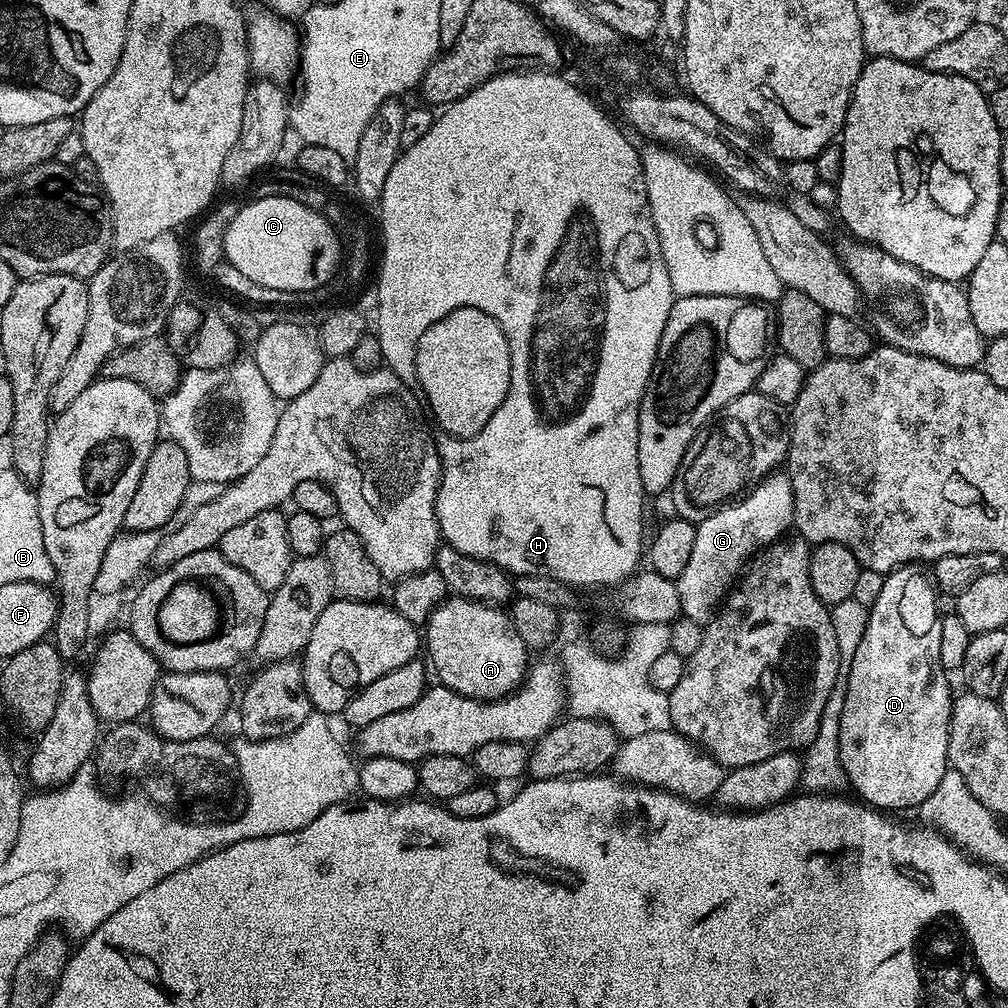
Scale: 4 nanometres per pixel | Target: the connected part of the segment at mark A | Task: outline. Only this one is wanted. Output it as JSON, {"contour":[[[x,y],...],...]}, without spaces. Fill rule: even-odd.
{"contour":[[[453,595],[428,615],[427,628],[427,659],[443,687],[475,700],[499,700],[523,684],[530,667],[530,649],[518,638],[512,617],[503,607]]]}

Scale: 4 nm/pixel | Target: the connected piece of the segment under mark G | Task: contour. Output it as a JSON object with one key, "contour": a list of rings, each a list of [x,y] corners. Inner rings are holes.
{"contour":[[[777,470],[768,473],[743,498],[721,508],[710,518],[699,521],[690,561],[676,580],[681,615],[701,626],[709,622],[747,560],[781,539],[787,533],[784,531],[793,527],[793,514],[792,483],[787,471]]]}

